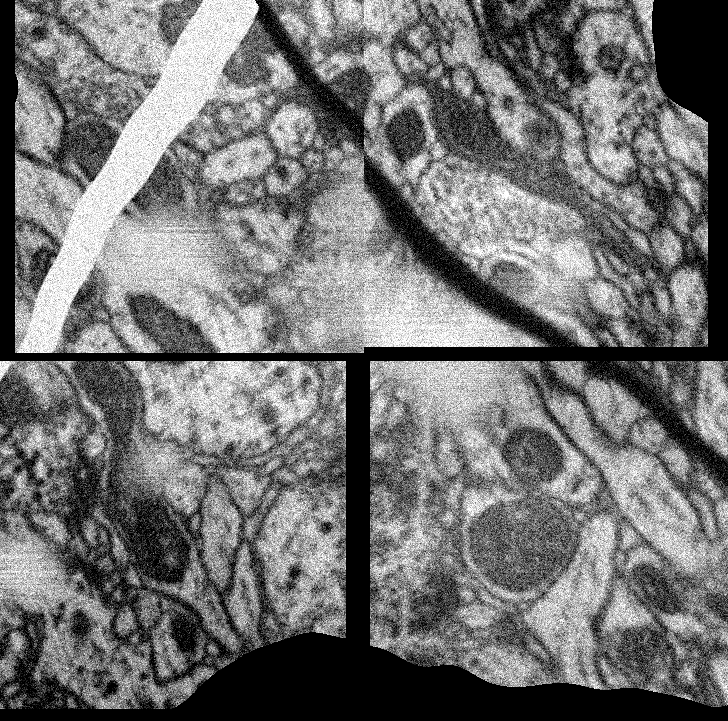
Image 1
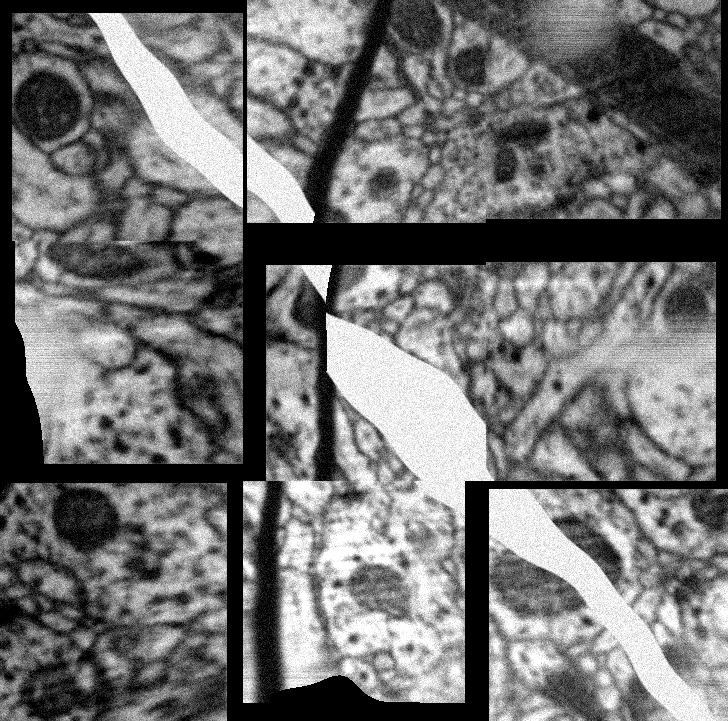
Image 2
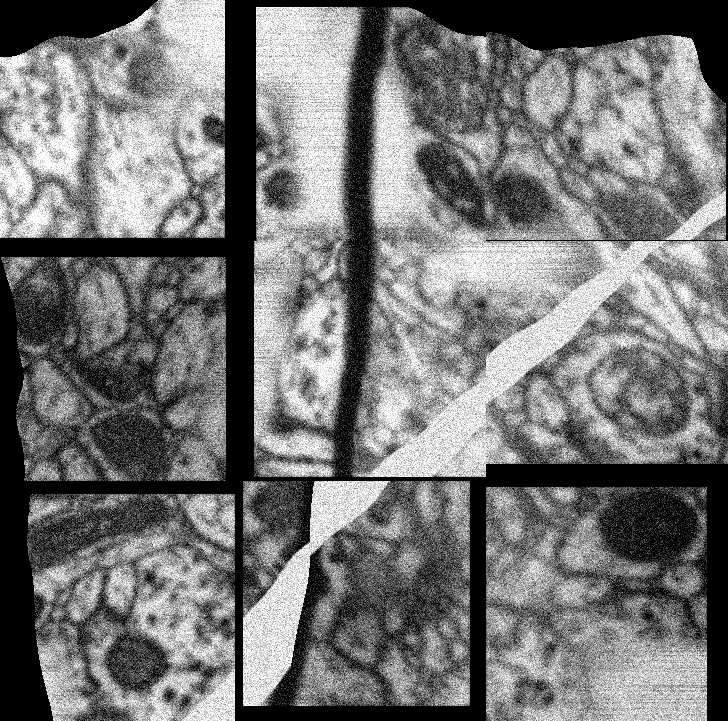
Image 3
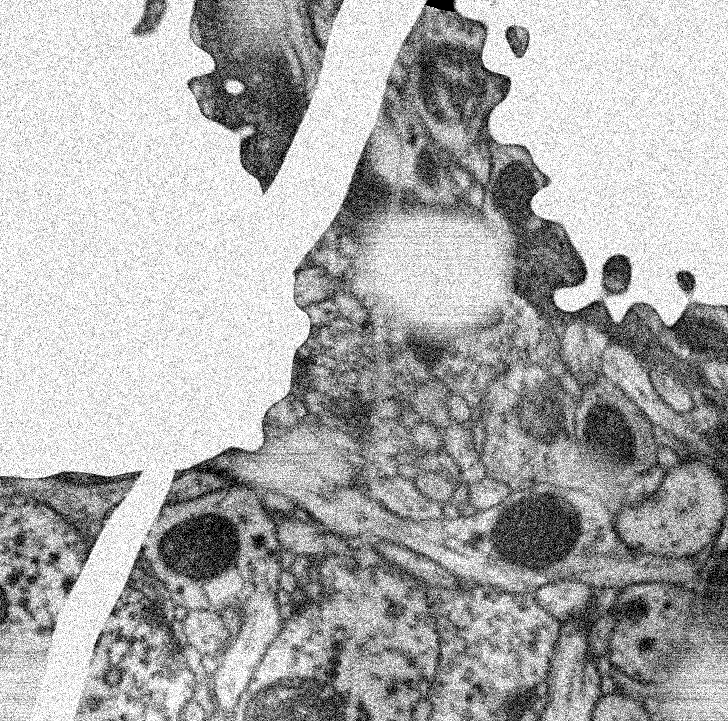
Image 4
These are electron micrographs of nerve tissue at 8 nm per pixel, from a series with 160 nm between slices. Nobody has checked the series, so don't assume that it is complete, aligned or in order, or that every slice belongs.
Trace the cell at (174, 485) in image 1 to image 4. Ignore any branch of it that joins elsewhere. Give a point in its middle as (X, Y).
(204, 631)

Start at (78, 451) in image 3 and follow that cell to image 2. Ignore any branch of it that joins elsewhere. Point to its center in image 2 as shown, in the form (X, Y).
(87, 494)

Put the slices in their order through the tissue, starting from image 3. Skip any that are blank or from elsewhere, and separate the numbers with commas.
3, 4, 2, 1

